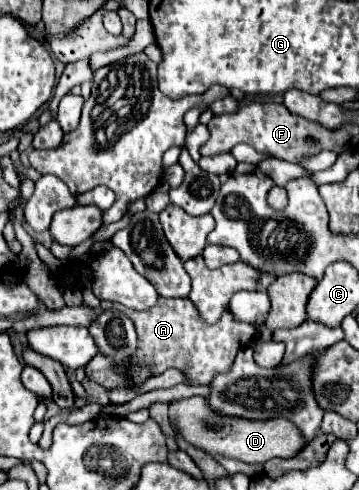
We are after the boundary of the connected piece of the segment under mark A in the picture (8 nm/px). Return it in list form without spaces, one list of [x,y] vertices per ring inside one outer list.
[[[160,297],[158,303],[146,311],[134,311],[112,301],[102,301],[102,309],[116,309],[128,313],[140,337],[138,357],[148,361],[156,375],[164,373],[168,367],[178,367],[188,375],[192,385],[206,385],[218,373],[228,373],[238,349],[242,347],[242,341],[252,341],[256,335],[256,327],[234,321],[228,311],[224,311],[222,319],[216,325],[206,325],[190,299]]]

